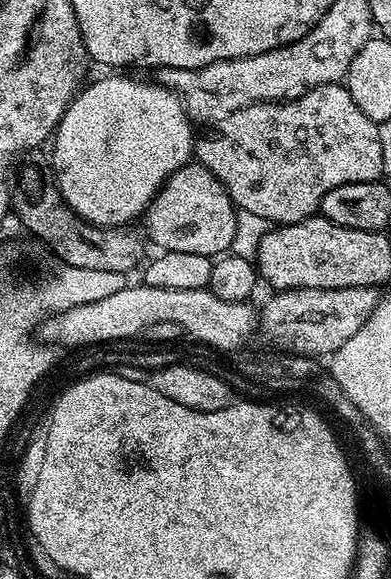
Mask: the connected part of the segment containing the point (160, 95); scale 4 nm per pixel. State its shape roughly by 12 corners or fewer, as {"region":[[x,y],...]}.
{"region":[[106,73],[52,139],[62,200],[130,225],[191,162],[173,89]]}

